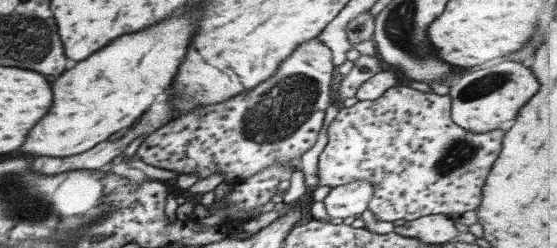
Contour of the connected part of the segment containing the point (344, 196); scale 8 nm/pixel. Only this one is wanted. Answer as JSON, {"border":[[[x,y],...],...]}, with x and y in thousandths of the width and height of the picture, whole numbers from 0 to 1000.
{"border":[[[634,726],[627,742],[594,754],[580,798],[580,831],[589,879],[641,875],[659,847],[670,750],[659,726]]]}

